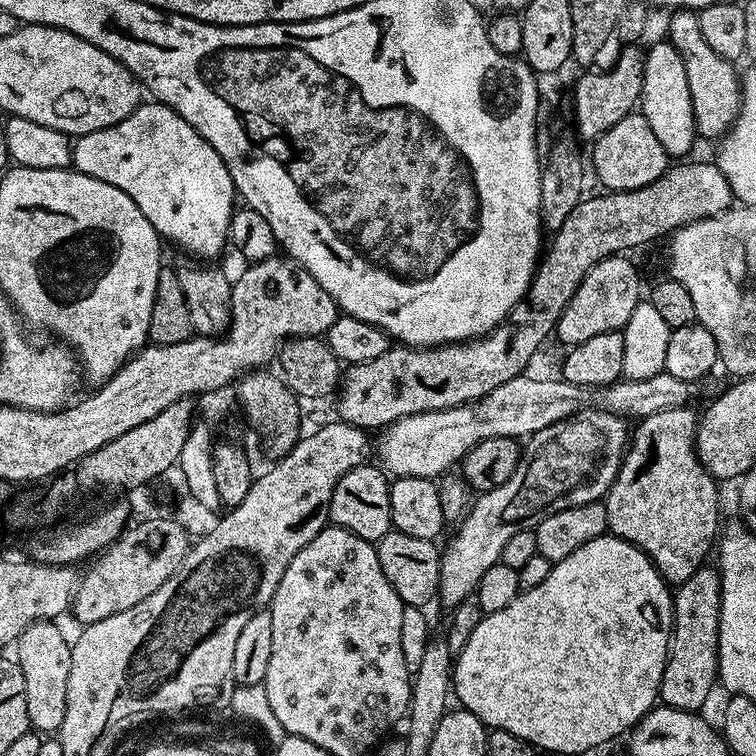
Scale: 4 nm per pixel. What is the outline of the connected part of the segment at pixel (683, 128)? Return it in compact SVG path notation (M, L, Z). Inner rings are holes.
M661 42L644 52L644 81L640 95L639 111L644 114L654 130L655 137L668 152L669 157L684 158L698 140L694 122L694 106L690 102L690 86L686 82L686 66L682 54L674 45Z

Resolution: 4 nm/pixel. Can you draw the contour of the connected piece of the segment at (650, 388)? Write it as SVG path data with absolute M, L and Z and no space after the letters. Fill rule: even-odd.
M669 372L646 377L622 378L605 387L584 388L562 378L534 378L531 374L515 376L490 394L468 404L446 410L408 415L391 424L381 433L381 465L393 477L426 477L437 479L481 440L494 437L523 439L562 421L584 408L604 409L632 420L641 420L662 410L689 405L695 385L683 382Z

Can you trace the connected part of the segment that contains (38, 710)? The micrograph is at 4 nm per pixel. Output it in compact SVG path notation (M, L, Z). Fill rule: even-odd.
M41 622L26 626L14 645L14 659L22 670L22 678L26 682L26 714L29 725L40 734L59 733L62 718L66 716L66 682L70 682L70 658L72 644L64 637L64 632L56 622Z

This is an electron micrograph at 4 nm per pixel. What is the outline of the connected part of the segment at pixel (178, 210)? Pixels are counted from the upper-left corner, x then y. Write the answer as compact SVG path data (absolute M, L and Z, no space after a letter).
M159 102L141 103L140 107L135 108L129 116L122 118L122 122L118 122L114 126L106 126L102 130L94 130L87 132L84 136L75 137L72 145L72 163L71 167L75 171L98 178L102 182L110 182L110 186L118 186L118 190L122 190L122 194L126 194L134 202L134 206L138 206L138 210L142 210L142 214L146 214L146 218L150 222L150 226L154 226L154 230L165 241L168 240L172 244L177 244L184 252L189 252L189 257L199 258L204 262L212 262L216 255L223 250L224 244L229 243L228 227L232 221L234 211L234 203L238 193L236 187L232 184L230 178L230 170L226 170L226 166L222 162L222 158L218 158L218 154L214 150L214 146L210 146L210 142L206 142L206 138L202 138L202 134L198 134L198 130L194 130L194 126L190 126L190 122L186 122L176 113L173 108L169 108L167 104Z

